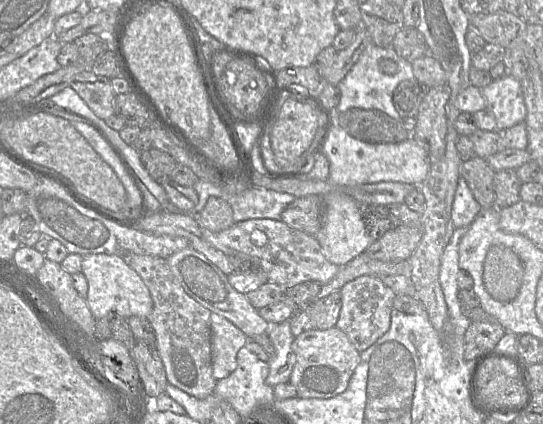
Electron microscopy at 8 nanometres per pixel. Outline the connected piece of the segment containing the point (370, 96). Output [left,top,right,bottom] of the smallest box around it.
[336,42,414,119]

